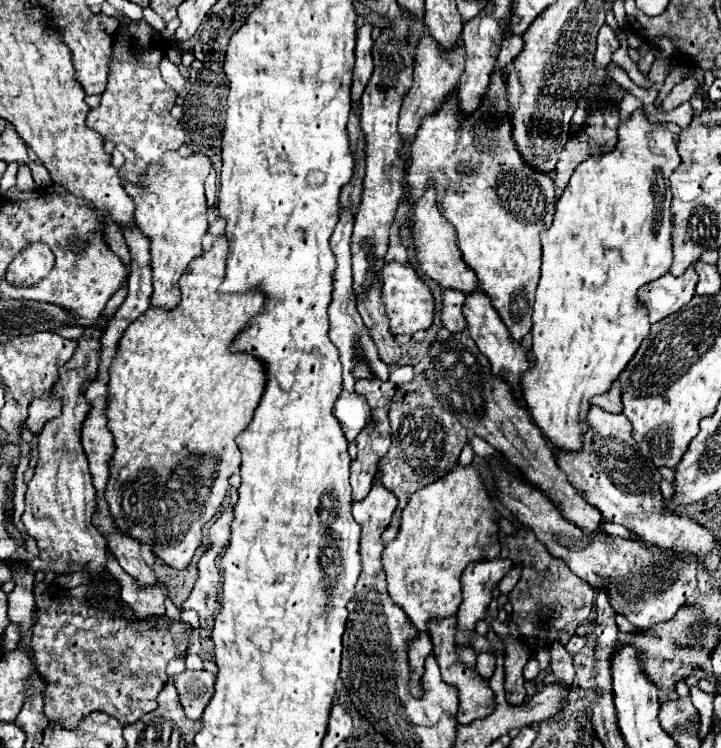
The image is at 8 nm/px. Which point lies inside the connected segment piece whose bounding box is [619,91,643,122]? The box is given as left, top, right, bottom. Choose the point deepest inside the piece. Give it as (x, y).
(629, 103)

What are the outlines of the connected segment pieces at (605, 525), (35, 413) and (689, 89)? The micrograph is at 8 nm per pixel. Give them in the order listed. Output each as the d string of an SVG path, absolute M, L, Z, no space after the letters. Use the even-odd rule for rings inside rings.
M604 519L602 520L600 529L611 536L619 536L624 539L631 539L631 540L638 541L637 536L630 533L624 526L612 523L612 522L604 520Z
M48 394L48 398L36 398L30 404L28 410L28 426L34 434L38 434L42 430L42 424L46 424L46 420L52 420L56 416L60 416L62 402L58 396Z
M694 76L684 78L684 80L682 80L682 82L678 82L678 84L672 88L672 92L662 100L662 110L664 110L664 112L668 112L668 110L672 110L672 108L680 106L682 102L690 100L690 98L694 96L696 88L698 88L698 80L696 80Z

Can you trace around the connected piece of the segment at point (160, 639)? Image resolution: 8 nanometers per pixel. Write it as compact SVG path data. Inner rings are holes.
M40 582L34 588L36 606L38 606L38 624L34 626L34 634L30 640L30 648L34 652L36 670L48 680L48 688L44 692L44 714L54 724L62 724L64 728L76 728L82 718L88 714L102 710L122 724L136 722L142 714L152 712L158 702L158 694L168 682L166 666L174 658L186 658L190 640L194 634L194 628L182 620L170 620L166 616L150 616L150 618L134 618L132 610L126 604L118 604L118 586L116 582L96 584L100 586L104 594L100 598L96 596L96 588L92 586L78 586L72 590L58 588L54 584Z

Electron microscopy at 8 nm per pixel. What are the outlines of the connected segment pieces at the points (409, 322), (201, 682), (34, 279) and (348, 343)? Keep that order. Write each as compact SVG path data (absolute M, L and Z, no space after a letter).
M390 262L384 264L384 268L378 274L382 282L382 294L384 294L384 306L386 316L390 318L390 332L396 334L414 334L418 330L428 330L436 316L436 302L430 286L416 274L412 266Z
M206 670L196 672L182 672L174 678L174 684L180 694L180 702L184 706L184 712L188 718L198 720L208 706L208 700L214 692L214 674Z
M34 242L20 250L10 262L6 280L18 288L30 288L50 274L54 268L54 254L44 242Z
M340 212L340 220L334 228L334 234L330 238L330 248L336 256L336 270L334 270L334 294L332 294L332 304L328 308L330 314L330 342L338 348L342 368L344 368L344 390L352 392L356 384L354 376L354 366L356 364L366 364L372 370L374 377L386 381L390 372L388 366L380 360L376 352L374 340L368 336L368 328L364 328L364 322L356 310L354 304L354 292L352 292L352 252L350 252L350 236L352 236L352 226L354 226L354 216L352 212Z

